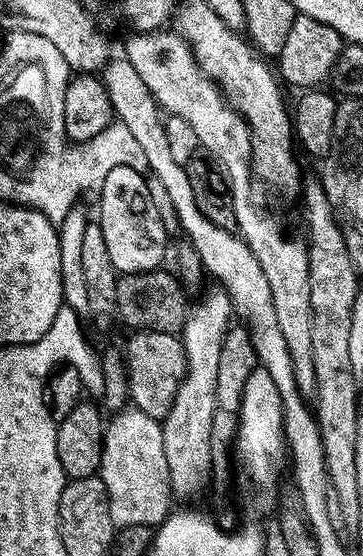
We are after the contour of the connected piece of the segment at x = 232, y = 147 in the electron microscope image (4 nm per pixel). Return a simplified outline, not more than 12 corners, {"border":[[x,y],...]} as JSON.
{"border":[[176,31],[124,59],[233,189],[295,382],[316,393],[309,250],[253,185],[249,124]]}

